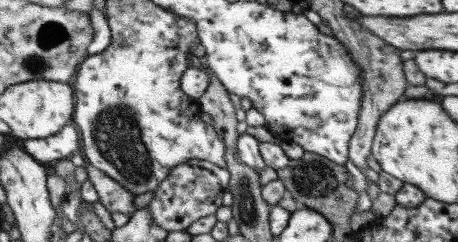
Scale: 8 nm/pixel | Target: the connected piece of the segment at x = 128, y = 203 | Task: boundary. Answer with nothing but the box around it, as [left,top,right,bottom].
[85,164,136,216]

